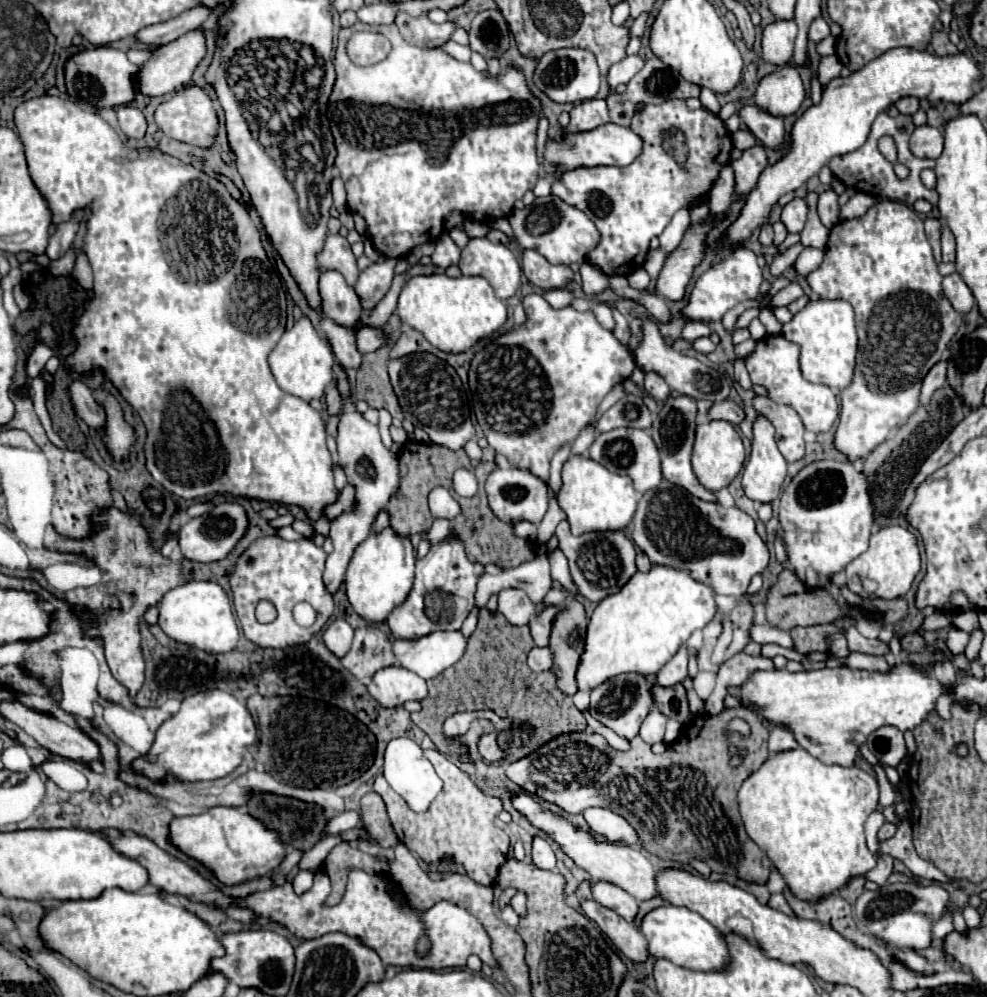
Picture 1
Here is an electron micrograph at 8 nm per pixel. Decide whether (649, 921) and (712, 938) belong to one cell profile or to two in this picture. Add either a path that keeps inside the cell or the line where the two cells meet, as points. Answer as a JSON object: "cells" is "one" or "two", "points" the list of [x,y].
{"cells":"one","points":[[664,929],[691,931]]}

